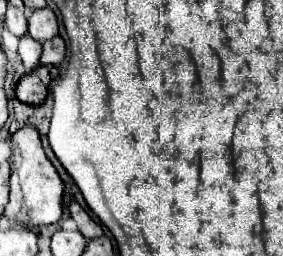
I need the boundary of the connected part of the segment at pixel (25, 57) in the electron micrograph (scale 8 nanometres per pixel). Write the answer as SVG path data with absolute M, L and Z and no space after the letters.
M24 36L20 38L20 50L18 50L20 58L22 58L22 64L26 68L26 72L32 72L38 68L38 62L40 62L40 54L42 54L42 44L32 40L30 36Z

